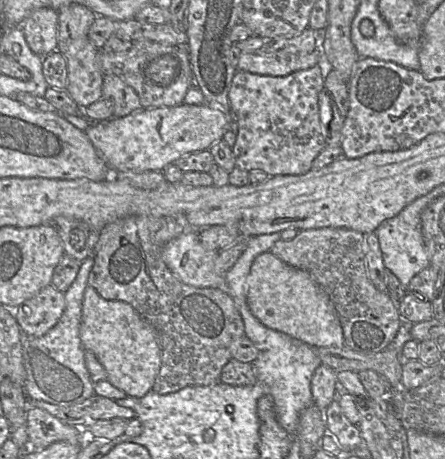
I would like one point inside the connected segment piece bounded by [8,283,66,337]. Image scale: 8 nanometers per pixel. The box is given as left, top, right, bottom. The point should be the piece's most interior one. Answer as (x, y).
(36, 316)

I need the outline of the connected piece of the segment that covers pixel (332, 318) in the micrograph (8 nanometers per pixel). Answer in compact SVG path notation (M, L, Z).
M270 251L259 254L251 265L246 301L253 316L270 329L288 334L311 347L345 346L340 318L328 294L311 274L285 263Z

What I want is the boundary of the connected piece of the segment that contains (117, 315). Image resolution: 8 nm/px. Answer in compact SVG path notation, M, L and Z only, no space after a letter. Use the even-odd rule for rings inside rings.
M88 285L82 303L80 339L85 351L91 351L102 364L114 387L137 398L152 390L161 367L159 335L129 303L106 300Z

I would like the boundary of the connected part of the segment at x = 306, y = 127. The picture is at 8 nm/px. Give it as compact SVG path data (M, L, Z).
M321 62L312 68L285 76L260 75L237 70L229 90L232 115L238 122L238 136L232 147L235 167L247 172L262 170L269 176L302 175L312 169L314 159L327 145L318 105L318 95L324 89L324 68L325 62Z

